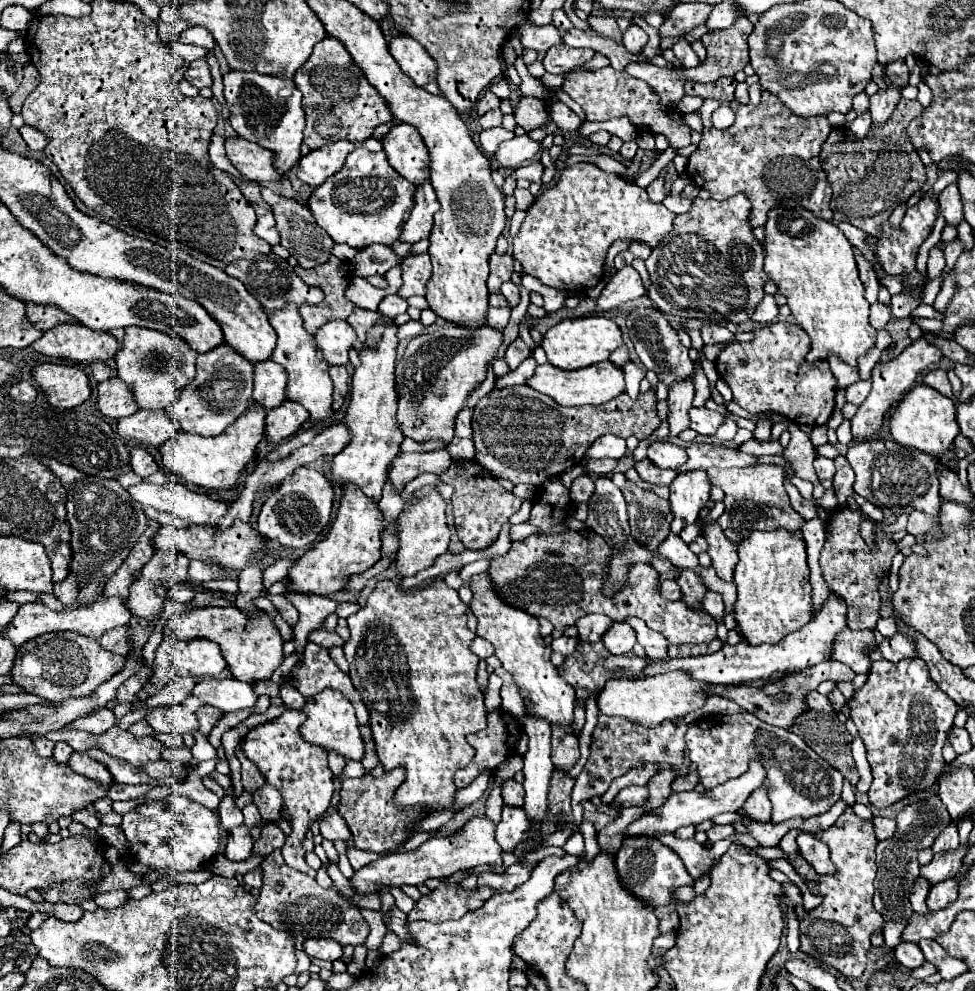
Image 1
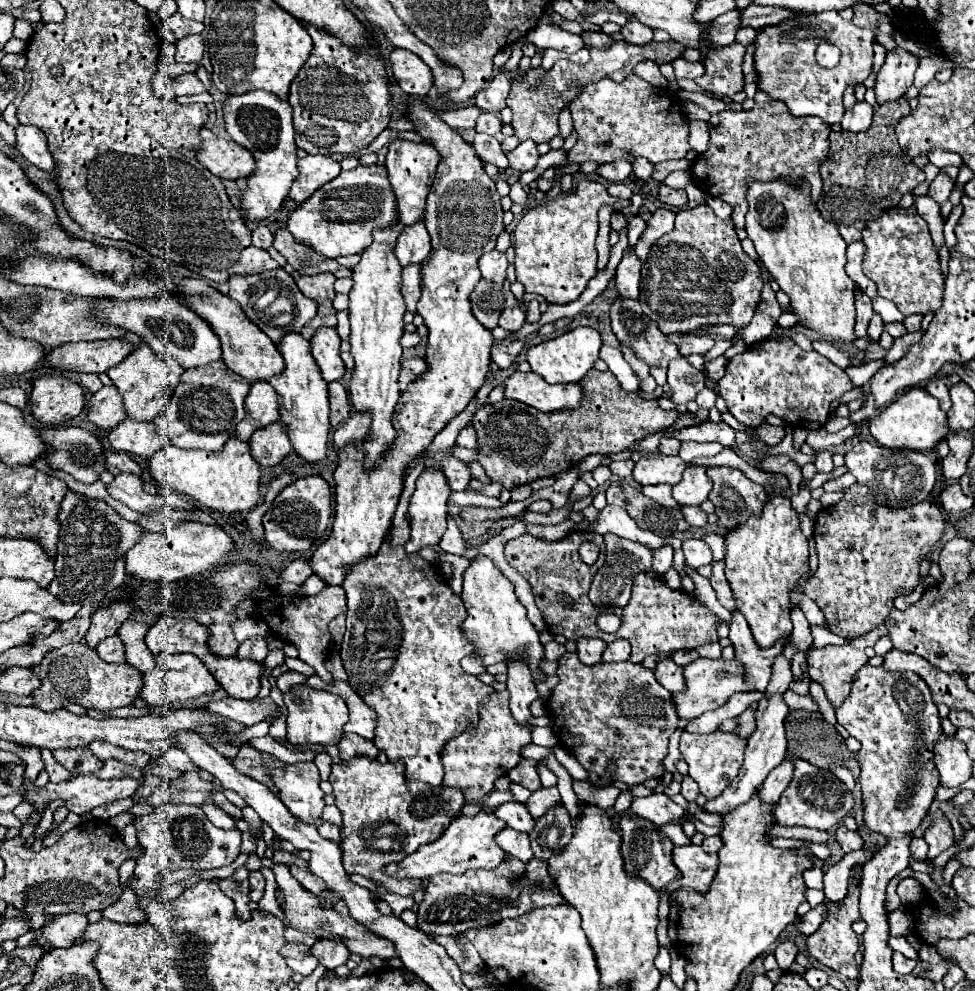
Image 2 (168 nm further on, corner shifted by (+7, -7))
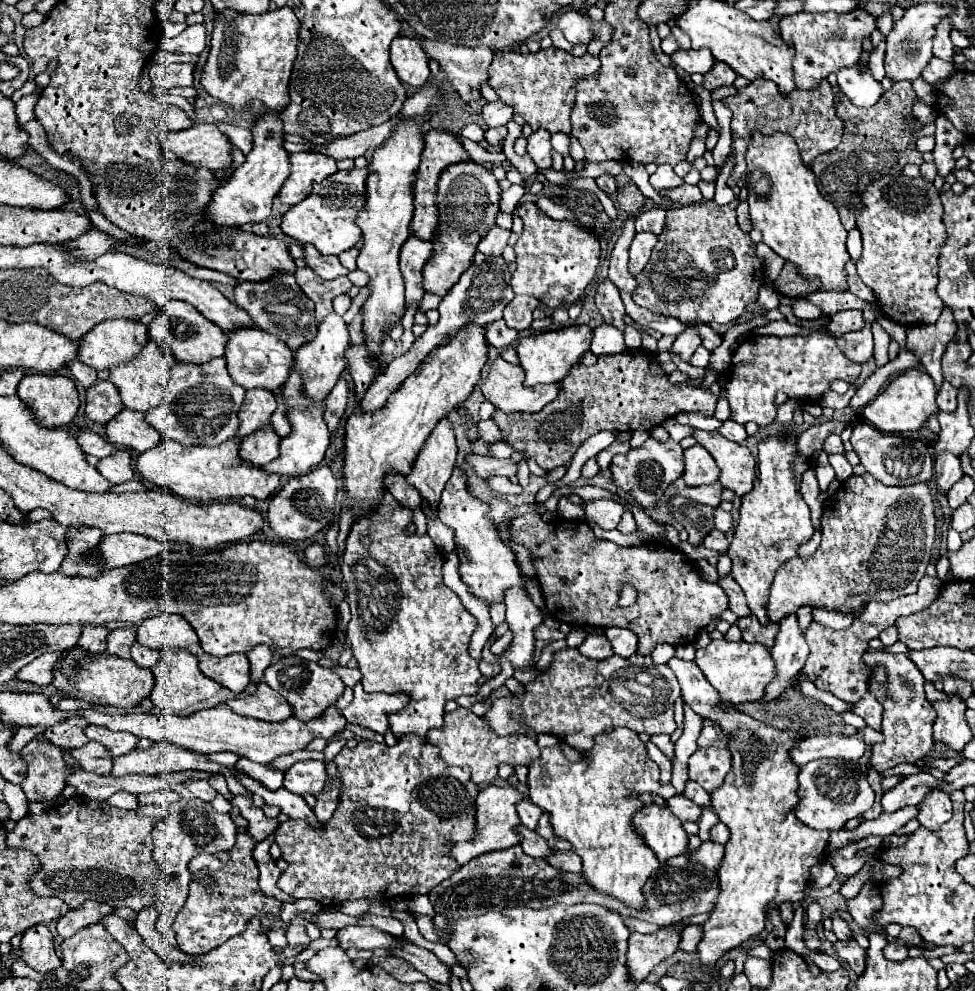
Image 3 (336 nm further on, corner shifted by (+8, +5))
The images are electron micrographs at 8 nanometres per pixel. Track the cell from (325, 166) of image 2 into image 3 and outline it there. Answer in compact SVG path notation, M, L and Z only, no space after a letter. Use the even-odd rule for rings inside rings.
M298 152L290 154L290 176L278 190L278 198L286 206L296 206L302 198L312 192L314 182L322 182L326 176L338 172L336 162L318 152Z

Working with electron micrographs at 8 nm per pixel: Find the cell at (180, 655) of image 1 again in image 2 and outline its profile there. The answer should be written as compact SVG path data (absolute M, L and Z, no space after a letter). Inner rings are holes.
M159 654L155 656L155 668L147 674L143 674L143 688L141 698L149 706L179 706L191 698L197 698L201 694L211 694L219 688L211 672L207 672L205 664L191 654Z

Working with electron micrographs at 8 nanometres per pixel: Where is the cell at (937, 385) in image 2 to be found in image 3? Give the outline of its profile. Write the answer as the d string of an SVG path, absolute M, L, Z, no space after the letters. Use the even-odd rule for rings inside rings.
M944 382L944 384L942 384L942 388L938 390L938 396L936 396L938 408L940 408L942 412L954 412L954 408L958 406L958 404L956 404L956 396L958 396L956 388L954 388L952 384Z

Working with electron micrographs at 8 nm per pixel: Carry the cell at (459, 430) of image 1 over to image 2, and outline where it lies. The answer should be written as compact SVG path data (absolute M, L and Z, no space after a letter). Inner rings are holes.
M467 424L467 426L459 432L459 436L457 436L457 446L471 448L471 450L477 448L477 436L475 436L475 430L473 430L471 424Z

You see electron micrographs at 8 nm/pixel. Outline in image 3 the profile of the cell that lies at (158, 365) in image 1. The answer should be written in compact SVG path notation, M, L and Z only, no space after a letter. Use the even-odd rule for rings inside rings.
M148 342L144 346L144 350L136 356L136 360L116 366L110 370L110 382L118 388L118 394L124 402L124 406L128 410L140 410L140 412L148 412L150 408L158 406L162 396L164 396L164 388L166 388L166 376L170 370L172 360L168 358L168 354L158 348L158 344Z

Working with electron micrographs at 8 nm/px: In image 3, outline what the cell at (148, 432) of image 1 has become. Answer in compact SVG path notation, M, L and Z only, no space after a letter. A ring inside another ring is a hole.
M122 410L118 412L108 424L106 424L106 434L108 440L114 446L124 446L132 448L136 452L146 452L152 446L156 446L162 438L156 428L152 428L146 420L146 414L134 412L134 410Z

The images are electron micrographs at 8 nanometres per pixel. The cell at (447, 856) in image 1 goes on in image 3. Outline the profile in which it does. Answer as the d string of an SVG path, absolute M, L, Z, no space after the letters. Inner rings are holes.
M510 784L506 786L486 786L476 800L476 838L470 842L458 842L452 846L452 856L460 862L460 864L468 864L472 858L484 854L484 852L492 852L492 850L502 850L502 848L510 848L522 842L522 836L518 836L518 832L514 832L514 828L518 824L522 824L518 820L518 812L516 812L516 804L524 800L524 796Z

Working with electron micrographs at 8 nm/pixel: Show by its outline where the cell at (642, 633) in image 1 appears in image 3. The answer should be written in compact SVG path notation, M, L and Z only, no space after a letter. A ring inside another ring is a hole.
M672 658L668 666L682 686L684 702L690 704L698 716L712 720L722 728L728 736L726 746L732 754L732 768L724 784L712 792L712 808L730 828L730 840L718 870L722 892L716 908L710 912L710 920L704 922L704 938L698 944L700 962L716 964L728 950L764 930L764 906L768 902L782 904L786 900L800 902L804 898L802 888L810 880L810 868L824 862L830 834L826 830L812 830L794 816L800 766L792 764L790 750L802 736L792 730L766 726L734 708L724 710L718 692L694 662Z

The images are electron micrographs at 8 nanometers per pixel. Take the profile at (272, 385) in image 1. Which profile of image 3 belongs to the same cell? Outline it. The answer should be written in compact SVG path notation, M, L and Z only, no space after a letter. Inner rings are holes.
M262 388L248 390L244 404L238 412L238 418L240 418L238 436L244 438L244 436L268 426L274 410L276 410L276 398L272 392L262 390Z

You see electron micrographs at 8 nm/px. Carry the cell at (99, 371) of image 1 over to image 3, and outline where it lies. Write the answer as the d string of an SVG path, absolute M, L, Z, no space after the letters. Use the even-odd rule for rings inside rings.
M74 360L72 366L70 366L70 370L72 370L74 378L76 378L84 388L90 388L90 386L96 382L96 370L90 368L90 366L86 366L86 364L82 364L80 360Z

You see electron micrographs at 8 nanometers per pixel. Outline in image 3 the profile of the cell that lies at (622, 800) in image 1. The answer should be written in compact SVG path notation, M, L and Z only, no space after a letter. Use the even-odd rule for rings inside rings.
M672 796L668 800L668 808L682 820L690 820L690 822L698 822L700 820L700 814L702 814L702 808L698 804L694 804L692 800L688 800L686 796Z

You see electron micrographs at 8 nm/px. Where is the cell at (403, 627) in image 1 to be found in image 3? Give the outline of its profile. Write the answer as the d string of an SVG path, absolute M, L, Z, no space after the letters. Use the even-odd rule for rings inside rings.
M384 492L382 500L378 500L378 504L372 506L372 512L368 516L358 516L352 524L352 530L346 538L346 550L342 554L342 576L344 576L344 588L348 592L348 604L352 610L352 620L348 624L348 642L352 648L354 658L358 660L358 668L362 672L362 686L366 692L388 692L388 694L396 694L396 692L408 692L410 694L410 702L404 710L400 710L398 714L390 714L390 730L394 732L396 738L400 738L402 734L416 734L416 736L426 736L428 730L442 726L442 716L444 716L444 702L448 702L450 698L458 698L462 694L476 694L478 692L478 680L482 678L482 672L478 670L478 662L468 654L468 646L470 646L470 636L478 624L478 620L464 608L464 604L460 602L460 598L442 582L442 552L438 548L434 548L434 542L430 540L430 536L416 536L416 534L406 534L406 526L412 522L414 512L410 512L410 508L406 508L404 504L398 504L398 500L394 500L394 496L390 496L390 492Z

